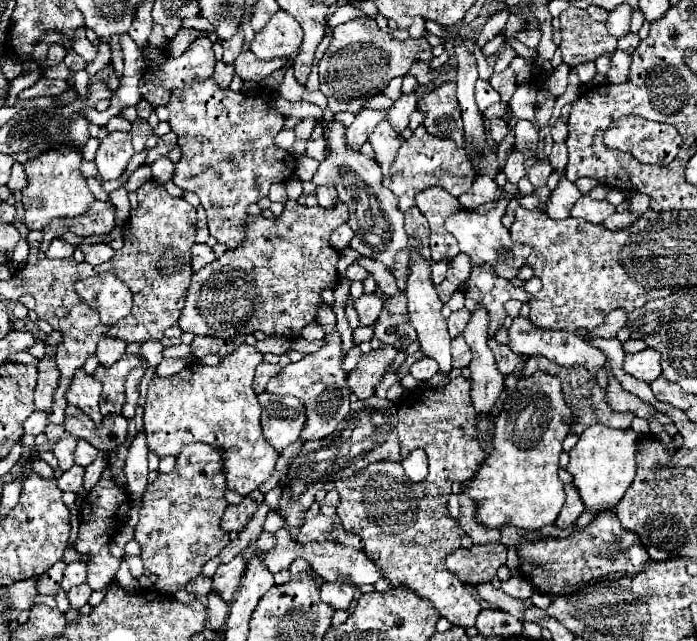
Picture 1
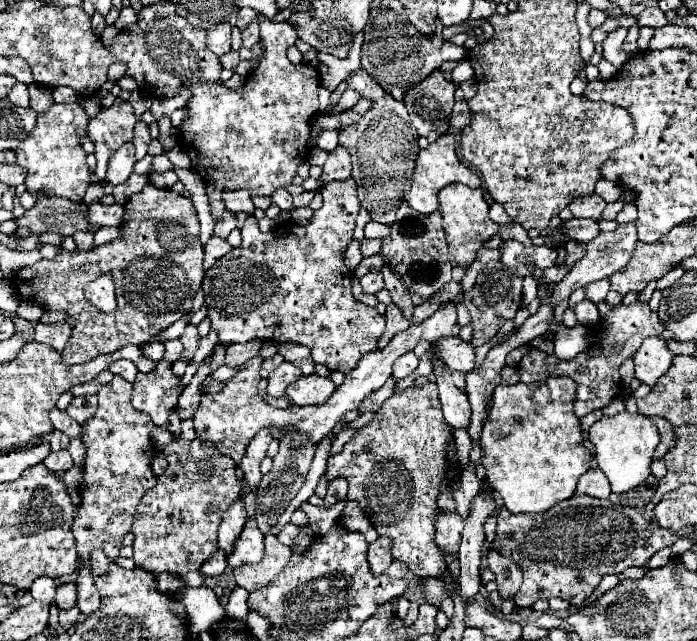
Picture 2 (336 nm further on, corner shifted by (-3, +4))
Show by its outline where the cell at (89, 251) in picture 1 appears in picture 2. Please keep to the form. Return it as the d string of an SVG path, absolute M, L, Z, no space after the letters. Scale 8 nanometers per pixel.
M90 230L74 234L74 240L76 240L76 248L78 250L90 250L90 248L94 248L94 234Z

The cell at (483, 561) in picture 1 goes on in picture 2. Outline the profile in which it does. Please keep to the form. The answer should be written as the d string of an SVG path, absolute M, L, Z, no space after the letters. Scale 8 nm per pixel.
M488 550L486 562L488 562L488 568L496 574L500 596L502 598L514 596L522 584L522 572L520 572L518 564L512 558L502 556L496 550Z

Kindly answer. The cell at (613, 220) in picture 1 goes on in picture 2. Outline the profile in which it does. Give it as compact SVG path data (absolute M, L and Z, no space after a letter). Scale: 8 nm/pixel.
M568 220L561 225L564 236L570 236L570 240L576 240L576 242L590 242L596 234L600 234L600 228L598 228L598 222L594 220Z

